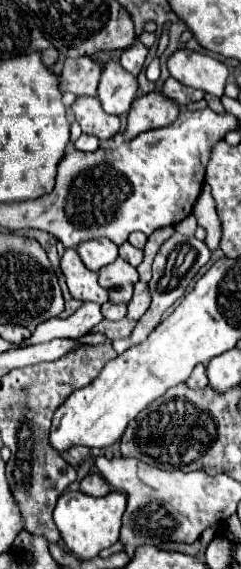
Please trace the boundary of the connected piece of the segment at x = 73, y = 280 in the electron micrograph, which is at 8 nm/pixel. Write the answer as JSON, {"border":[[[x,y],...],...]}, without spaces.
{"border":[[[67,249],[61,257],[61,271],[67,279],[69,293],[73,299],[79,301],[95,301],[103,305],[107,301],[107,291],[99,287],[97,283],[97,273],[87,269],[81,257],[77,255],[75,249]]]}

